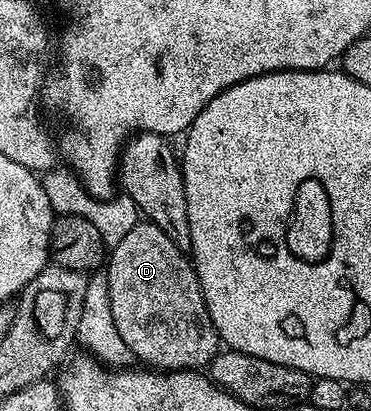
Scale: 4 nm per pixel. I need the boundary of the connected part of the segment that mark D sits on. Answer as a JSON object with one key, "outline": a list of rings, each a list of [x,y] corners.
{"outline":[[[148,220],[138,221],[127,236],[108,251],[105,274],[116,331],[138,363],[157,372],[201,370],[208,367],[219,353],[219,339],[205,307],[197,271],[193,269],[186,251],[180,250],[171,236],[163,232],[163,228]]]}

